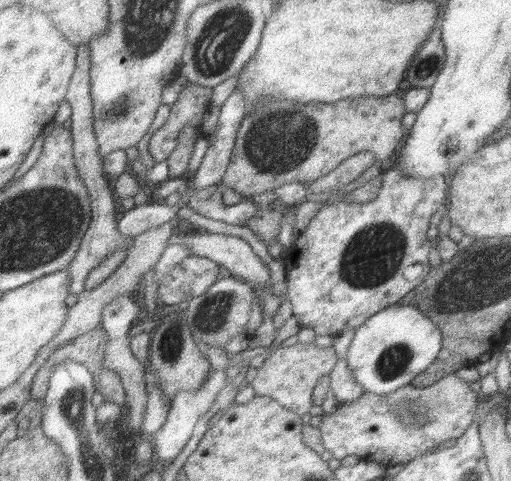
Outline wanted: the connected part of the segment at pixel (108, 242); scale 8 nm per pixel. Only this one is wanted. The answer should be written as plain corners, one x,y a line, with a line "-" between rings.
81,46
77,48
77,72
73,76
69,94
67,94
67,102
73,110
71,114
71,130
75,132
75,158
77,158
77,166
79,172
83,176
83,180
87,182
91,196
95,200
93,204
93,224
83,240
83,246
79,250
79,256
75,258
75,262
71,264
71,268
67,268
71,272
71,296
73,300
77,300
83,292
87,292
87,278
89,274
101,266
101,262
105,262
111,254
115,252
123,252
129,250
135,244
135,238
125,238
121,234
119,228
119,212
117,212
117,194
115,190
109,188
107,182
107,172
105,172
105,160
103,160
103,150
99,144
99,134
95,130
95,98
93,98
93,48
91,46

